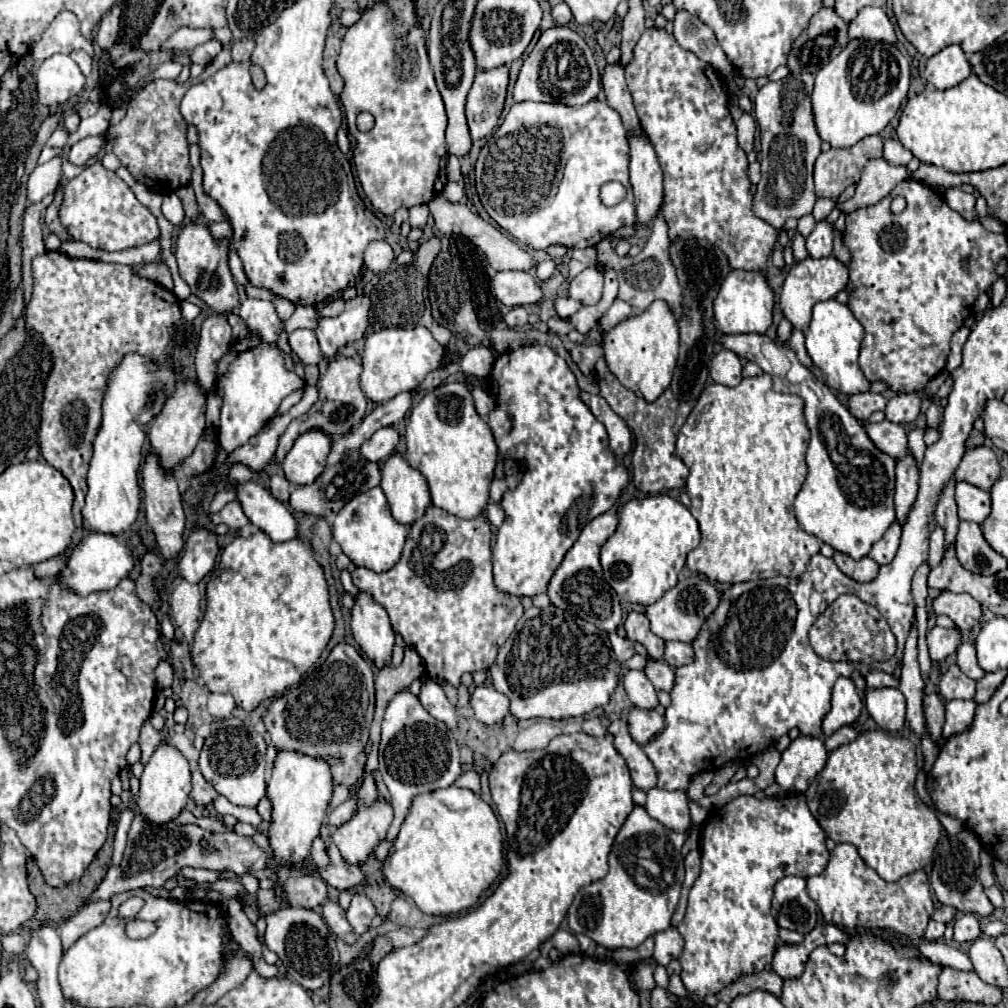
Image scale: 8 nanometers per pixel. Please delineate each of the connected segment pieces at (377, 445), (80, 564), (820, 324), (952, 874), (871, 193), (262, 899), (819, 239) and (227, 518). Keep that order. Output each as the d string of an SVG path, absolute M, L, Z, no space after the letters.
M391 426L377 430L369 440L363 442L361 454L371 462L385 462L399 444L399 432Z
M91 532L73 550L73 554L67 562L67 568L59 572L59 578L73 592L87 596L97 590L115 588L123 578L127 578L133 572L133 568L135 568L135 558L133 558L129 540L121 540L119 536L113 536L113 534Z
M825 300L815 304L813 320L805 330L807 352L813 364L827 376L827 384L849 396L867 392L871 386L857 366L861 340L863 340L863 326L855 320L853 312L845 304L839 304L837 300Z
M963 830L957 836L945 838L937 848L937 858L931 874L931 888L943 906L953 906L961 914L973 912L989 918L993 916L995 908L985 896L983 886L979 882L979 854L981 854L981 844L977 836L969 830Z
M883 158L869 160L865 164L861 180L855 188L855 196L851 200L839 204L839 208L845 214L849 214L849 212L855 212L857 208L873 206L873 204L881 202L895 188L895 184L899 184L907 176L909 176L909 170L903 166L891 166Z
M259 890L257 892L257 904L261 906L263 912L273 912L279 906L283 906L283 902L277 900L277 896L273 894L273 890Z
M817 222L815 230L807 236L807 252L811 258L823 258L833 252L835 228L831 222Z
M229 502L221 512L209 514L209 518L211 518L211 522L215 526L217 524L227 524L231 530L239 530L239 528L243 528L249 522L249 518L243 514L239 502Z

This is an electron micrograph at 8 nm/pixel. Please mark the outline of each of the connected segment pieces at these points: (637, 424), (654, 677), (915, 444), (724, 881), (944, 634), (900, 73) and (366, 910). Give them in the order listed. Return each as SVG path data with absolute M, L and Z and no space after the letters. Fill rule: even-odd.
M599 358L595 366L595 376L601 388L601 396L613 408L613 412L617 412L627 422L627 426L631 428L635 436L635 448L633 448L633 458L631 458L635 488L645 494L661 494L665 490L683 488L689 476L689 468L677 458L675 440L677 440L679 428L685 424L693 408L693 402L679 402L677 398L673 398L671 390L665 390L657 398L657 402L647 404L643 398L637 398L633 392L629 392L627 388L619 384L619 380L609 372L603 358Z
M649 660L645 666L645 674L657 690L663 690L663 692L673 690L675 672L669 664L665 664L665 660Z
M911 430L909 432L909 448L911 448L911 454L915 456L917 460L917 466L921 466L921 460L925 456L925 442L923 442L923 430Z
M803 794L775 796L757 800L755 796L739 796L727 806L709 814L701 834L701 874L689 892L689 904L685 920L679 924L679 932L685 940L681 962L681 980L687 992L699 998L717 994L741 976L761 972L773 960L777 944L785 944L779 938L779 926L769 912L773 898L773 886L787 874L819 876L829 862L829 850L825 848L825 832L809 812Z
M939 628L927 632L929 656L931 660L945 660L949 654L955 654L957 646L961 644L961 630L959 628Z
M851 40L847 48L839 56L835 56L827 66L823 66L815 76L815 90L811 102L817 132L833 148L851 148L865 136L879 134L891 122L901 102L907 98L907 90L909 90L909 60L901 54L897 46L873 40Z
M355 893L352 897L349 908L347 908L347 920L351 922L351 926L355 928L357 934L367 932L371 920L377 916L377 908L371 902L369 896L365 894Z

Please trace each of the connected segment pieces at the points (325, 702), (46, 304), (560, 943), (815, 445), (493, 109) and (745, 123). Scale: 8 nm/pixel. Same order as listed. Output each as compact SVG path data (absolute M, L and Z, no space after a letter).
M337 644L329 658L315 668L297 688L275 698L263 716L271 744L277 750L305 752L329 760L333 784L355 790L363 780L369 728L373 722L373 670L365 658L349 644Z
M45 252L33 260L33 296L25 306L27 328L37 332L51 352L53 368L45 380L41 402L39 446L43 458L57 468L75 490L73 516L77 532L85 534L81 508L85 506L87 470L93 454L93 440L101 426L101 400L105 380L125 352L139 352L151 358L161 358L169 342L169 328L181 320L177 296L159 284L141 278L133 268L123 264L107 264L101 260L75 260L65 252Z
M557 930L553 938L549 938L541 944L541 956L547 956L551 952L551 948L557 948L561 954L575 954L575 946L579 952L579 942L575 940L575 936L569 930Z
M717 332L715 340L723 348L733 350L737 356L757 362L763 372L773 376L773 388L777 392L797 394L805 400L805 418L811 430L811 442L807 450L809 474L795 498L797 520L805 532L815 534L837 552L843 552L853 560L865 558L871 546L881 540L885 530L895 522L895 460L875 448L857 418L829 392L823 382L813 376L809 368L797 360L789 346L781 346L781 352L789 358L791 366L787 374L779 378L773 374L769 360L759 350L763 336Z
M509 68L477 72L471 92L467 94L467 124L473 140L485 138L497 126L509 84Z
M733 96L729 102L729 110L731 116L737 124L737 142L741 146L741 150L745 150L747 154L753 150L753 136L755 136L755 120L751 114L743 114L737 106L737 98Z

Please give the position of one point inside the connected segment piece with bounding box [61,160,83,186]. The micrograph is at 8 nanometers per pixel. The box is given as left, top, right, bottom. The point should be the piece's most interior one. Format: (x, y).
(69, 171)

